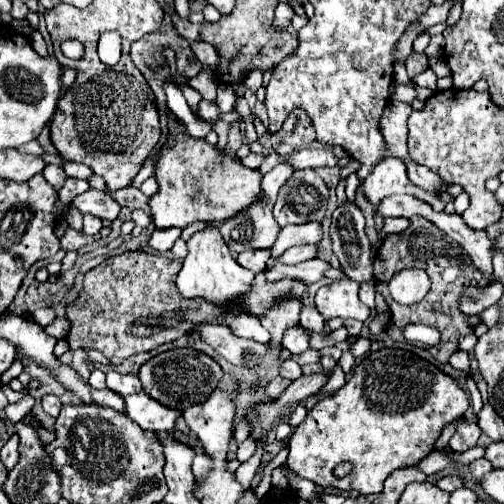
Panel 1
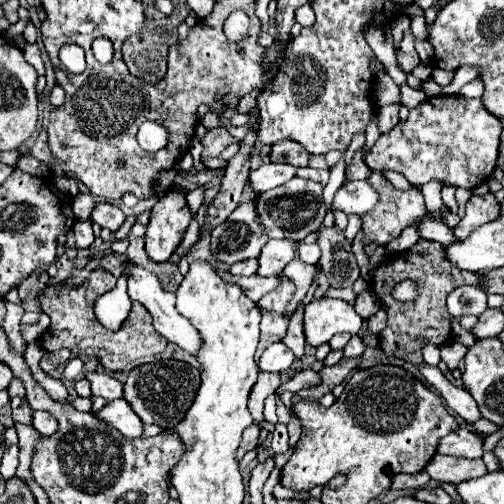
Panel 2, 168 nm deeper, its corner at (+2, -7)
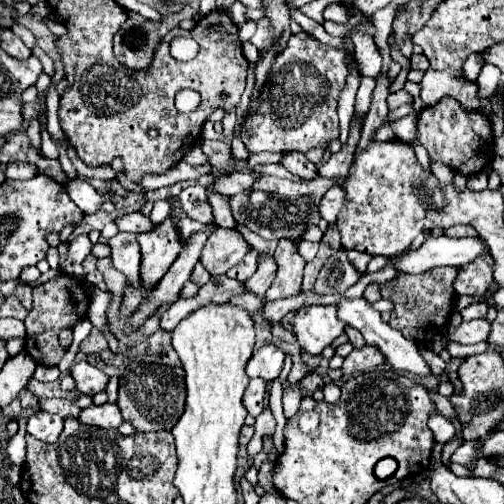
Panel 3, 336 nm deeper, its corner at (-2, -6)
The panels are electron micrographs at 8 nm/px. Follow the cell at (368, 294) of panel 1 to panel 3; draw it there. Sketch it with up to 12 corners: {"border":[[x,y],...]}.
{"border":[[478,237],[426,239],[396,261],[373,256],[368,273],[387,263],[418,275],[436,267],[462,267],[486,243]]}

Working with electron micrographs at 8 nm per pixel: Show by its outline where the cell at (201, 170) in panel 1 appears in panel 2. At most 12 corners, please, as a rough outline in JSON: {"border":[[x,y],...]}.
{"border":[[186,192],[158,198],[146,228],[146,252],[164,262],[194,214]]}

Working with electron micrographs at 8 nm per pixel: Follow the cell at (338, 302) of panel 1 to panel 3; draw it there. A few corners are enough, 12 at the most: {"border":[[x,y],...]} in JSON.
{"border":[[334,305],[302,307],[292,331],[300,347],[320,355],[346,323]]}

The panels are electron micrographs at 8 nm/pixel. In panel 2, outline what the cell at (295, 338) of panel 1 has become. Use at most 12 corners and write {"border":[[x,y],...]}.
{"border":[[284,342],[264,350],[258,366],[264,372],[288,372],[294,352]]}

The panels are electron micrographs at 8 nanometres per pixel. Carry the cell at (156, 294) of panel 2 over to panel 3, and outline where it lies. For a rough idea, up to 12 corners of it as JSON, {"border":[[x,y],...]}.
{"border":[[118,233],[110,259],[138,287],[140,251],[136,235]]}

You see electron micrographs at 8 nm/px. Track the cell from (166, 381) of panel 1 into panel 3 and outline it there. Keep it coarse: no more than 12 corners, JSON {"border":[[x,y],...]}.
{"border":[[132,361],[116,403],[136,431],[182,415],[182,367]]}

